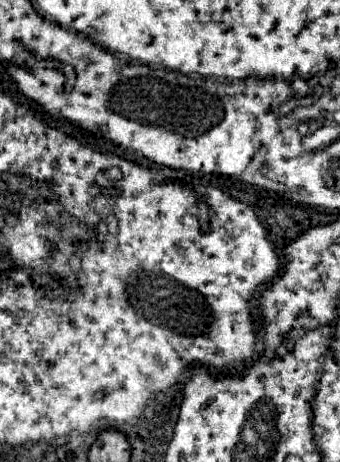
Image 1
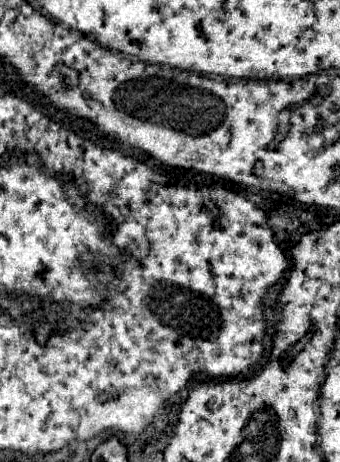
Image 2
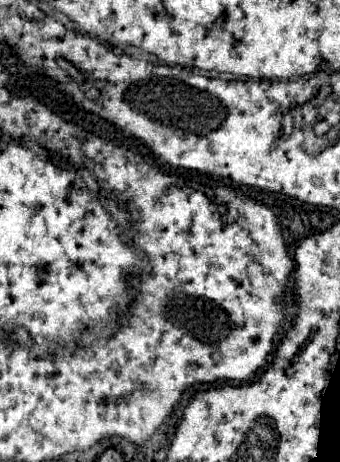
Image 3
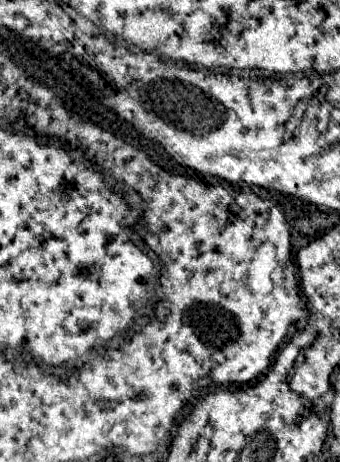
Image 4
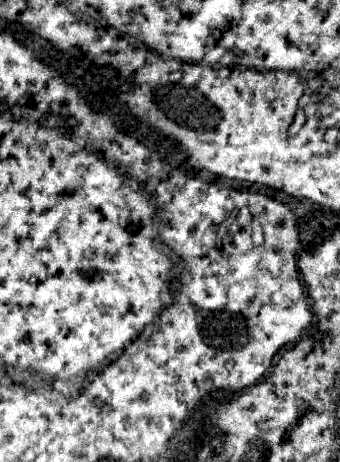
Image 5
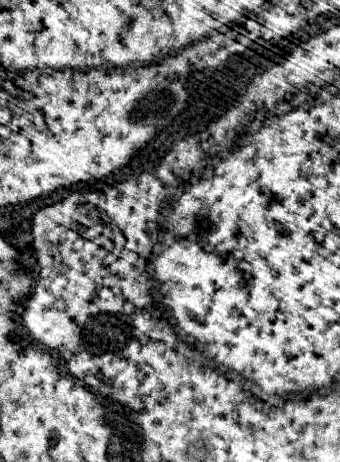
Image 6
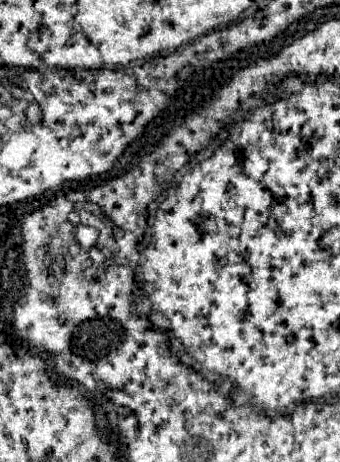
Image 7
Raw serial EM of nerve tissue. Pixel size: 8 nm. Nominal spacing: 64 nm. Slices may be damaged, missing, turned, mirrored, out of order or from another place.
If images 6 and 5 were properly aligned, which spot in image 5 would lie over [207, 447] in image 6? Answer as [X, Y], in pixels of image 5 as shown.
[132, 447]

